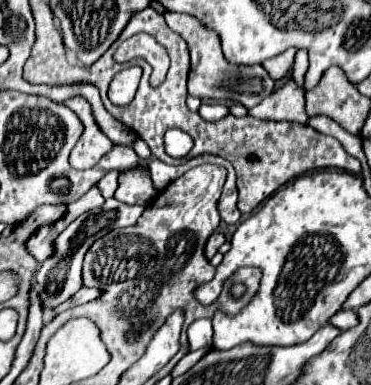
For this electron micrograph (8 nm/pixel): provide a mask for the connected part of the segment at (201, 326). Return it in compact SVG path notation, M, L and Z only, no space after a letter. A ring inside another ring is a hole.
M197 319L195 323L189 325L187 329L189 333L189 345L191 351L207 347L213 343L213 327L211 327L211 319Z

